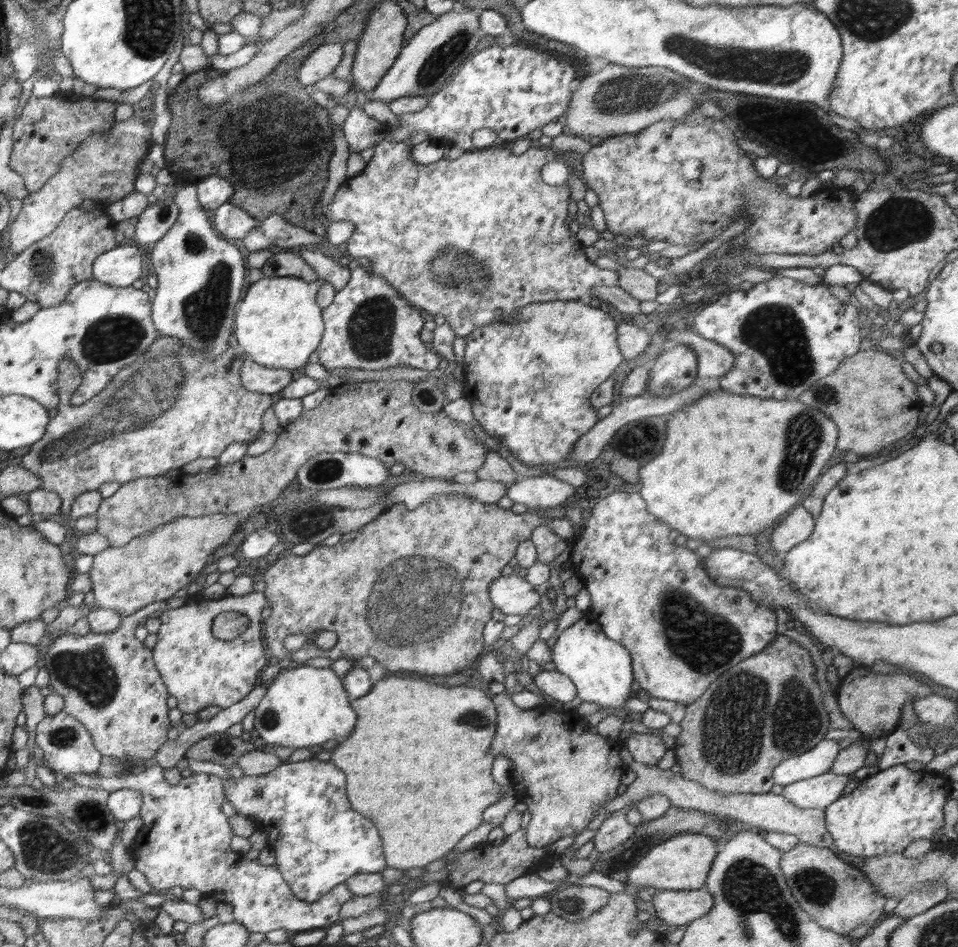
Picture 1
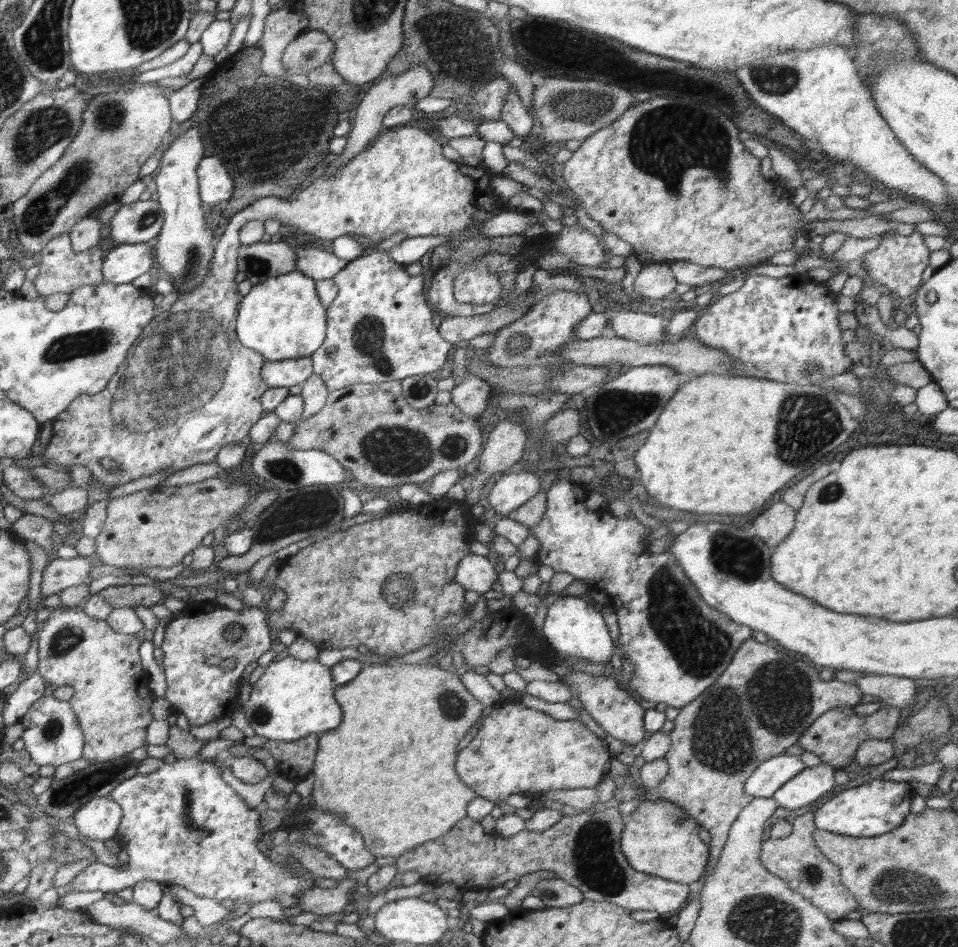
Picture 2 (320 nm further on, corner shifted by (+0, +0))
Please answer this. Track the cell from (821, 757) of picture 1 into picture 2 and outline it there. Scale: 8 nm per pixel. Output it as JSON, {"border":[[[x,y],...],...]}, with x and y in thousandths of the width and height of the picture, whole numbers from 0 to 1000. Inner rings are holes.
{"border":[[[816,796],[804,800],[780,822],[777,828],[777,837],[787,842],[805,843],[810,838],[816,828],[825,826],[834,815],[843,811],[836,804],[835,798],[820,798]]]}

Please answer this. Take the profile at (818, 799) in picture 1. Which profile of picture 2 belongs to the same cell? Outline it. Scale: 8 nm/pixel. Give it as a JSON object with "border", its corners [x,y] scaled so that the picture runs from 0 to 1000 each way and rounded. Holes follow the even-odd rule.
{"border":[[[866,808],[843,810],[827,820],[825,826],[816,828],[816,832],[805,843],[810,845],[813,852],[823,855],[850,848],[874,828],[872,814]]]}

